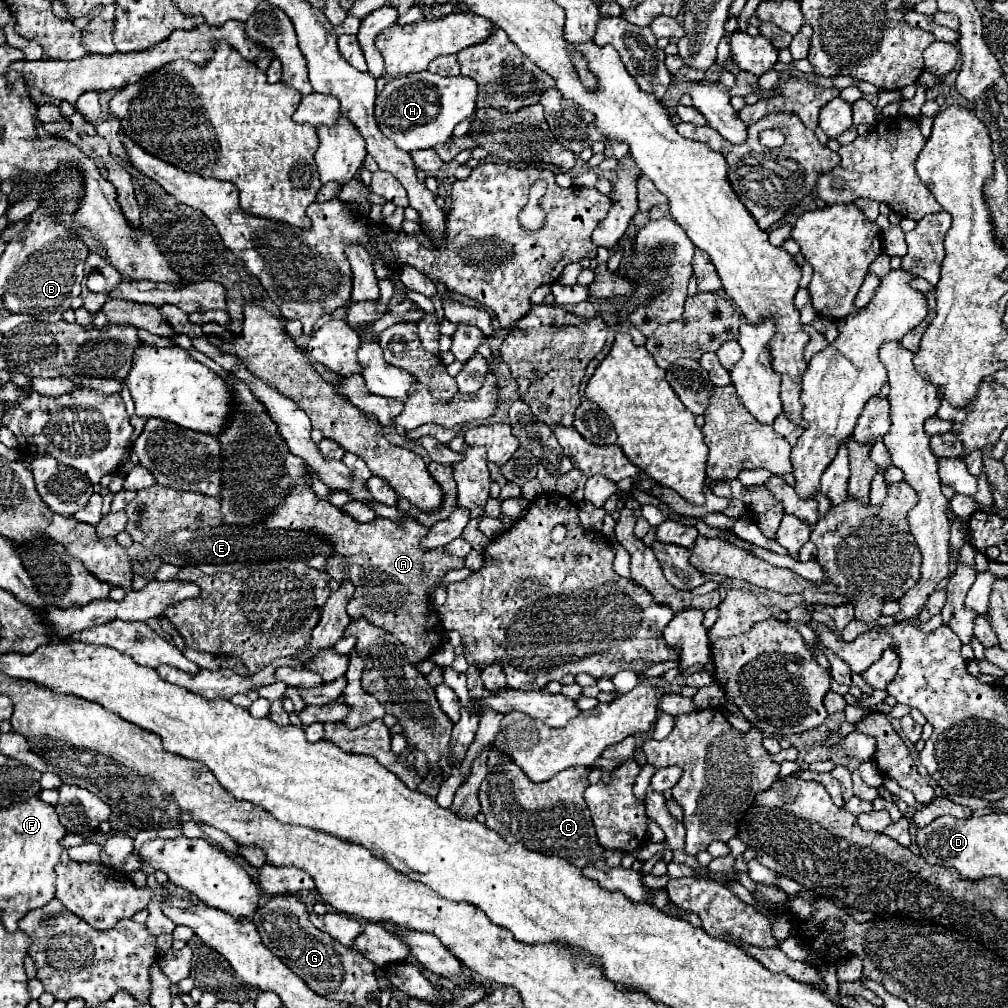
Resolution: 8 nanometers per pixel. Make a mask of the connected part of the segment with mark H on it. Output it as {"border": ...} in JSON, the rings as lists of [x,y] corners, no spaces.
{"border":[[[414,72],[398,76],[384,86],[384,92],[376,98],[374,118],[382,134],[390,138],[400,150],[426,150],[446,142],[452,130],[462,120],[476,112],[478,84],[466,76],[440,76],[432,72]]]}

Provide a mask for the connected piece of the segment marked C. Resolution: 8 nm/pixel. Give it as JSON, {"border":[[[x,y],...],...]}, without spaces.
{"border":[[[494,744],[488,746],[488,774],[480,786],[480,804],[482,804],[482,814],[486,816],[486,826],[492,828],[494,832],[500,834],[502,840],[506,840],[508,844],[522,844],[534,852],[542,852],[546,856],[560,856],[562,860],[568,860],[570,864],[578,866],[578,868],[586,868],[590,864],[594,864],[596,860],[604,860],[604,848],[598,844],[596,834],[594,834],[594,826],[590,820],[590,810],[584,802],[584,790],[590,786],[588,782],[588,766],[572,766],[568,770],[558,772],[556,776],[552,776],[550,780],[536,784],[532,782],[524,770],[520,770],[520,766],[516,766],[516,762],[510,756],[504,756],[504,752],[500,752]]]}

